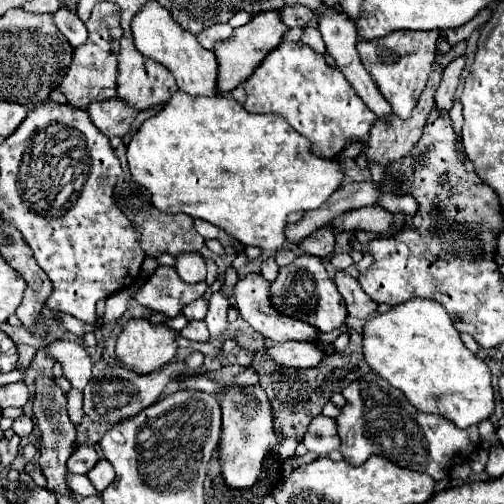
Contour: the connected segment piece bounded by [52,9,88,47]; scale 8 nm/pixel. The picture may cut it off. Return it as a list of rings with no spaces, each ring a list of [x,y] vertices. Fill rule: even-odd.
[[[62,9],[62,11],[56,11],[52,17],[54,17],[54,23],[58,23],[60,31],[68,37],[68,41],[70,41],[72,47],[82,45],[82,43],[88,39],[88,29],[86,29],[86,25],[78,19],[76,13],[72,13],[72,11],[68,11],[68,9]]]

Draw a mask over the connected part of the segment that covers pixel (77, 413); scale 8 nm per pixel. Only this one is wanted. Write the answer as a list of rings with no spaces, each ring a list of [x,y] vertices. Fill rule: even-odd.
[[[72,389],[72,393],[68,395],[68,415],[74,423],[78,423],[84,415],[84,411],[82,411],[82,391],[78,391],[78,389]]]

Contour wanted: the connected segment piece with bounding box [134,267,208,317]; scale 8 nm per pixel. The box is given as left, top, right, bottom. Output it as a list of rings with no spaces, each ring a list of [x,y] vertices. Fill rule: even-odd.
[[[158,267],[150,279],[134,293],[134,299],[150,307],[152,311],[164,313],[166,317],[176,317],[188,303],[200,299],[208,285],[202,283],[182,283],[174,267]]]

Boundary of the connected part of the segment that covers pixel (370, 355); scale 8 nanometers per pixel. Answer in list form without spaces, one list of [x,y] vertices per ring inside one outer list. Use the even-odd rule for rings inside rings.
[[[410,299],[410,301],[406,301],[406,303],[398,305],[398,307],[392,307],[388,313],[376,313],[376,315],[372,315],[372,317],[368,319],[366,327],[364,327],[364,341],[362,341],[362,345],[364,345],[364,357],[366,357],[366,361],[368,361],[368,365],[370,365],[370,369],[372,369],[374,373],[378,373],[382,379],[386,379],[390,385],[394,385],[396,389],[400,389],[400,391],[408,397],[408,401],[410,401],[414,407],[418,407],[418,411],[422,411],[422,413],[436,413],[436,415],[442,415],[444,419],[452,419],[452,423],[454,423],[456,427],[460,427],[460,429],[466,429],[466,427],[470,427],[470,425],[478,425],[480,421],[492,417],[492,413],[494,413],[492,371],[488,369],[488,365],[486,365],[478,355],[474,355],[474,353],[462,343],[460,333],[454,329],[454,325],[452,325],[450,317],[446,315],[444,307],[438,305],[438,303],[434,303],[432,299]]]

